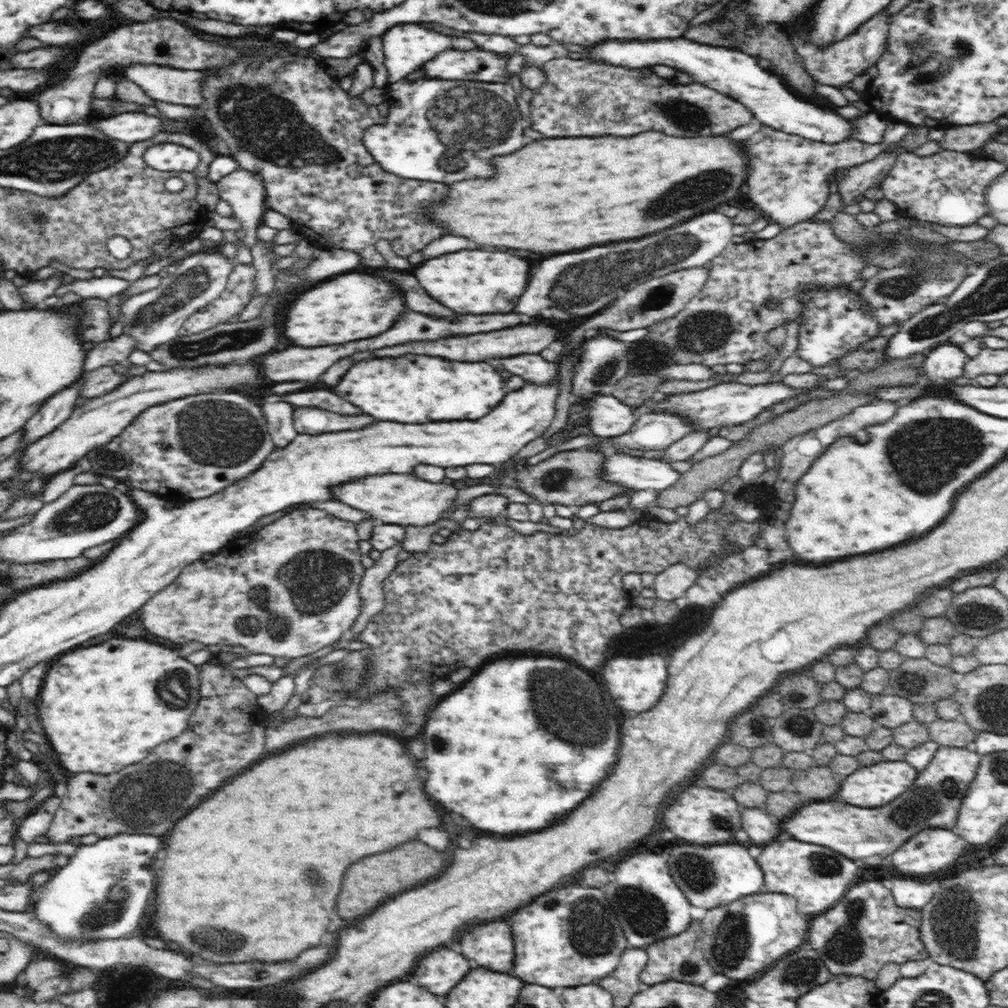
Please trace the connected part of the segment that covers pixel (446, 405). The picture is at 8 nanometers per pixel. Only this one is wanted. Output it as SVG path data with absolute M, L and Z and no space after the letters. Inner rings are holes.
M434 356L374 358L354 364L334 388L338 396L378 420L424 424L432 420L478 420L506 396L502 376L486 362L452 362Z

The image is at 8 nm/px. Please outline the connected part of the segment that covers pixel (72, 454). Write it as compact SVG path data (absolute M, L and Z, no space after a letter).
M246 362L246 364L224 364L224 366L204 366L204 368L180 368L176 366L162 371L146 371L142 375L134 375L124 380L120 386L112 388L110 392L102 394L92 399L86 399L85 403L76 407L70 418L63 422L54 432L43 436L40 440L29 444L24 452L22 464L24 470L38 470L42 474L60 473L62 470L70 469L78 462L80 458L84 458L92 449L108 444L120 436L124 429L140 416L144 409L150 408L152 405L164 404L165 401L176 400L180 396L196 396L196 392L210 392L210 390L224 390L224 388L234 388L234 386L256 386L262 380L262 372L260 366L256 362Z

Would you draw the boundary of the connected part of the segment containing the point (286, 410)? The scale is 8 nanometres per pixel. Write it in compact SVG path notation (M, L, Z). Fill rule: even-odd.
M266 402L262 404L266 422L268 422L268 430L272 437L274 448L284 448L286 444L290 444L296 438L296 430L292 424L292 412L294 408L286 402Z

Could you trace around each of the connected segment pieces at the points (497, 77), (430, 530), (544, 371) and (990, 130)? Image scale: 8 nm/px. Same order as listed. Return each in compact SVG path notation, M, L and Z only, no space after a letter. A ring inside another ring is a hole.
M484 49L456 52L448 50L424 64L424 78L468 80L476 83L510 82L506 76L506 59Z
M450 518L438 520L436 523L424 527L408 526L403 539L403 549L408 550L410 554L427 552L430 544L433 544L432 534L440 531L442 528L446 528L446 530L454 533L463 529L463 524L458 524L458 522Z
M520 354L514 358L502 358L498 362L508 372L524 378L526 382L532 380L534 384L552 384L559 375L556 363L544 360L540 354Z
M994 121L980 124L956 125L944 131L940 140L934 140L942 149L968 153L978 151L989 142L990 138L1004 133L1007 129L998 127Z

